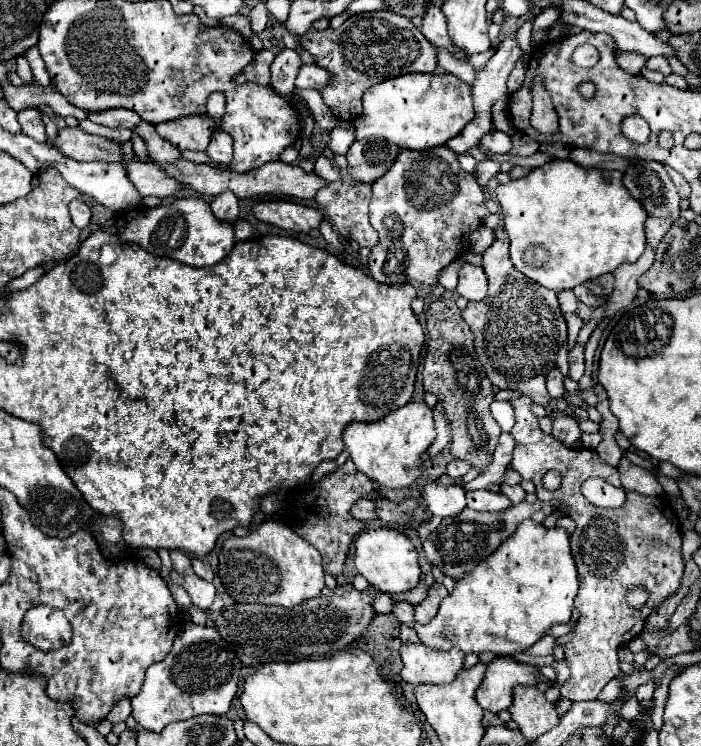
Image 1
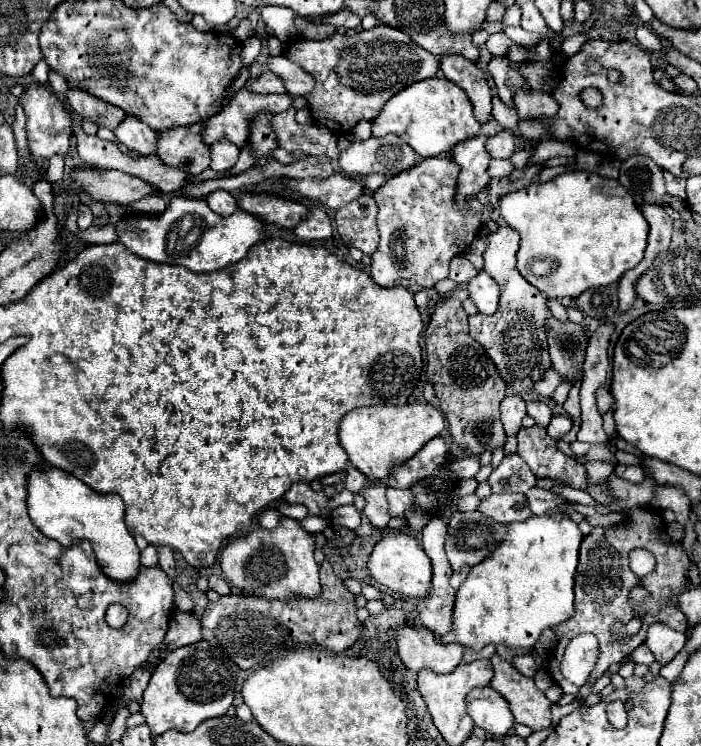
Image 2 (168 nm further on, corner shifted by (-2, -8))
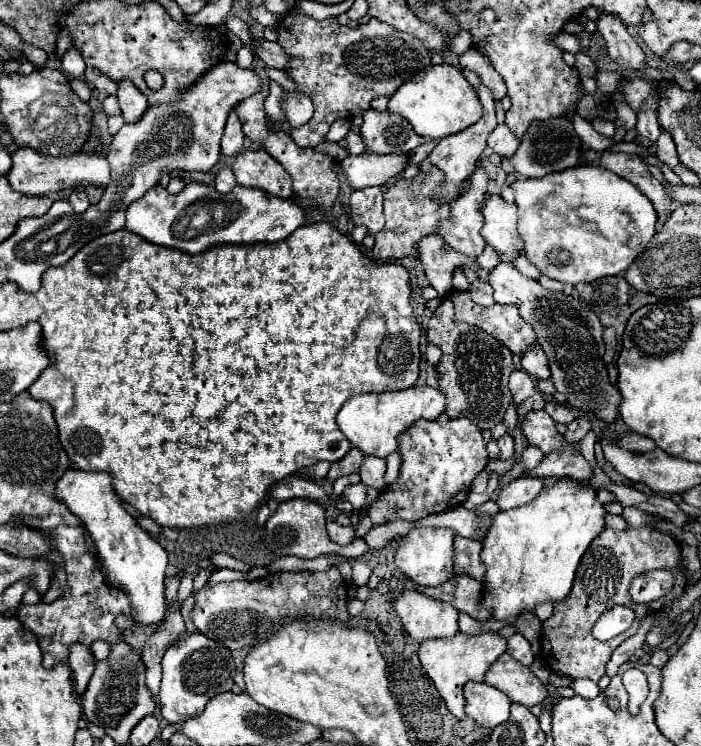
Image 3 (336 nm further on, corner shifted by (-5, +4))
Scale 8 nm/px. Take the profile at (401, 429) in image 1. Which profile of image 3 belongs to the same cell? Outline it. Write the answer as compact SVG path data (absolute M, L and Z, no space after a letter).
M412 386L408 390L384 394L358 394L344 402L336 414L336 424L348 442L368 456L386 458L398 448L398 436L404 434L416 420L436 420L444 414L444 394L430 386Z

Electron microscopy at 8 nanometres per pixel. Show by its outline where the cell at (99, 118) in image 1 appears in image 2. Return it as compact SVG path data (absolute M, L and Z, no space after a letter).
M71 88L67 92L67 102L83 118L91 118L97 126L105 126L109 130L115 130L125 118L125 112L121 108L115 108L113 104L99 100L97 96L91 96L89 92L83 92L81 88Z

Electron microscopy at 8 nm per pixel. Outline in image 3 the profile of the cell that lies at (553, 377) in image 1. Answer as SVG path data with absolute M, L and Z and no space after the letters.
M534 346L530 352L526 352L526 356L522 358L522 368L536 380L550 378L548 360L546 360L546 354L542 352L540 346Z

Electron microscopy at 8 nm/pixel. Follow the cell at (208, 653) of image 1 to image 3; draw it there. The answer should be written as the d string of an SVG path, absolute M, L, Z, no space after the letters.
M200 632L170 646L162 658L162 682L160 682L160 694L158 694L160 716L168 724L180 724L192 716L202 714L210 698L232 690L234 672L236 668L234 668L234 658L230 650Z

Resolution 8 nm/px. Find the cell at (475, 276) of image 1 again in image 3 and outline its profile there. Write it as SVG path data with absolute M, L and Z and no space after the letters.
M500 262L494 270L490 270L488 282L494 288L494 300L498 304L516 304L520 312L526 312L526 322L532 324L538 336L538 344L548 356L552 370L550 378L556 390L566 394L568 404L582 412L596 414L602 422L614 422L618 418L620 392L608 382L608 372L602 364L604 326L600 324L592 308L574 296L566 298L566 294L562 292L542 288L536 280L522 276L514 268L514 264Z

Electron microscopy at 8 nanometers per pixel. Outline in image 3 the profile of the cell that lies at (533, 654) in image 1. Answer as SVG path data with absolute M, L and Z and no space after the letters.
M514 634L514 636L508 638L508 654L514 656L524 666L530 666L532 660L534 660L534 654L532 654L532 648L530 648L528 640L520 634Z

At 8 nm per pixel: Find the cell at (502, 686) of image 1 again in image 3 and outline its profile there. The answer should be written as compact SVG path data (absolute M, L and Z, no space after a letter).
M468 682L464 688L466 714L476 720L478 726L496 728L510 716L512 700L498 688L486 682Z

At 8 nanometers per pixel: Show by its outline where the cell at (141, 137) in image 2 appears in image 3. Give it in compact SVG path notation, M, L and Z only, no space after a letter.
M130 82L118 84L118 94L116 96L118 96L120 110L122 110L122 118L128 124L138 122L144 116L144 112L148 110L146 96L142 96L142 92L138 92Z

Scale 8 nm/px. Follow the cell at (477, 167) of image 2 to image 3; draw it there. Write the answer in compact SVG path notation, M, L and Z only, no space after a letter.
M478 162L476 170L466 180L466 186L460 190L458 198L450 204L452 218L440 224L440 236L458 252L478 258L484 250L484 240L480 236L480 228L484 224L482 216L482 202L486 196L486 170Z

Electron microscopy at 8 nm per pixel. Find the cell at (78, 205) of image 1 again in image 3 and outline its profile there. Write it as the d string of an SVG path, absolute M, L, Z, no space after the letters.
M72 190L72 194L70 194L70 198L68 198L68 202L72 204L72 208L74 208L74 212L84 212L88 206L90 206L90 202L88 202L88 196L84 194L84 192L78 192L78 190Z

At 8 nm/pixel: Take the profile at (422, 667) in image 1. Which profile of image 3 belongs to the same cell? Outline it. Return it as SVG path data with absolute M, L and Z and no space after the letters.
M420 592L400 594L394 602L394 610L408 636L418 644L434 638L454 638L458 634L458 610L440 600L430 600Z

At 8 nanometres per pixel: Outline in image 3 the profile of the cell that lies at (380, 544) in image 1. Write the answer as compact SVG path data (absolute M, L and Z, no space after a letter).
M414 528L406 536L398 540L398 548L394 554L394 564L404 572L414 584L422 586L438 586L454 574L452 568L452 540L454 532L450 528Z

